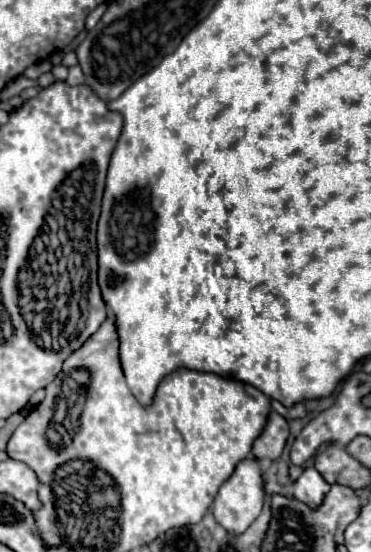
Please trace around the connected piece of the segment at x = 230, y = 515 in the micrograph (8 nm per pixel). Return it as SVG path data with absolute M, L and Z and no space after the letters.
M246 458L236 466L234 474L220 486L218 496L212 504L212 514L214 514L216 522L228 534L240 536L260 514L262 502L264 502L264 488L262 488L262 476L260 476L260 462L254 458Z

